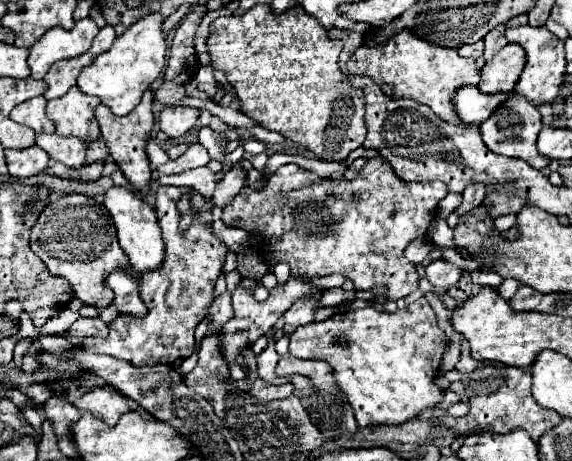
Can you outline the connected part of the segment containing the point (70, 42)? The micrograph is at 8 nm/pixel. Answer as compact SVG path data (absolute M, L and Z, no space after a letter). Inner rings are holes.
M89 17L77 21L71 31L47 31L29 49L27 65L31 69L31 77L43 79L55 61L83 55L91 47L97 33L99 33L99 27Z

